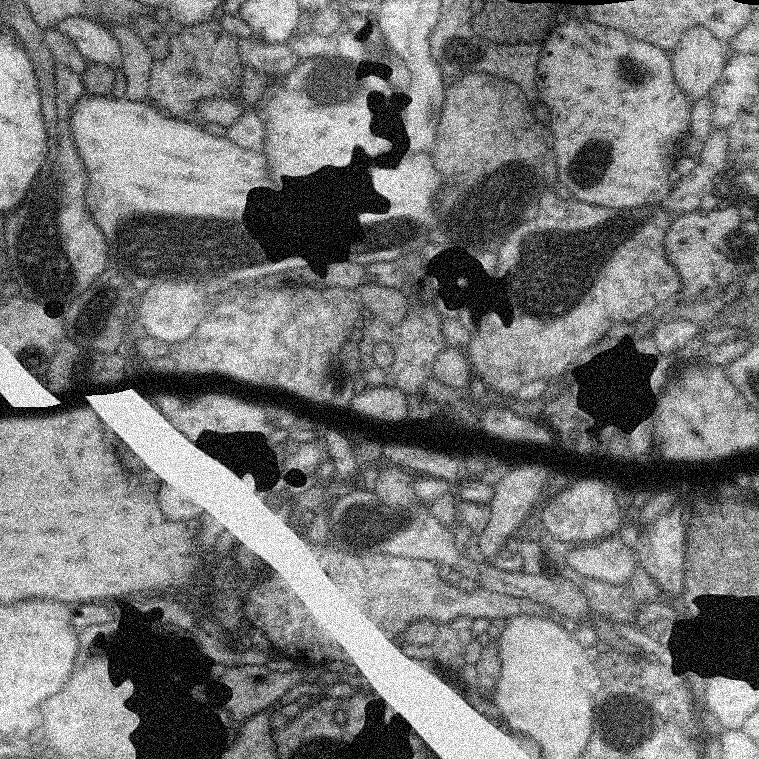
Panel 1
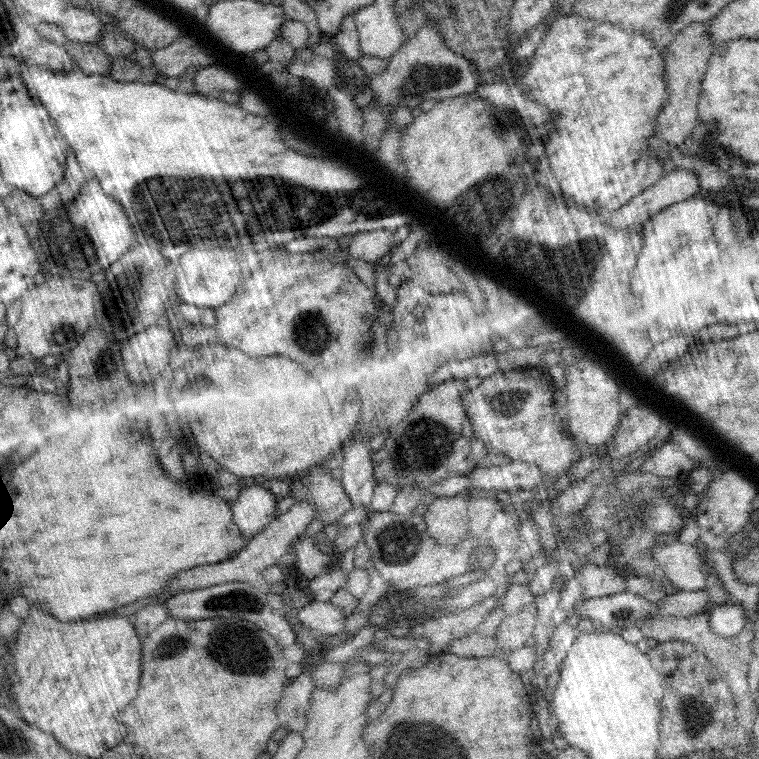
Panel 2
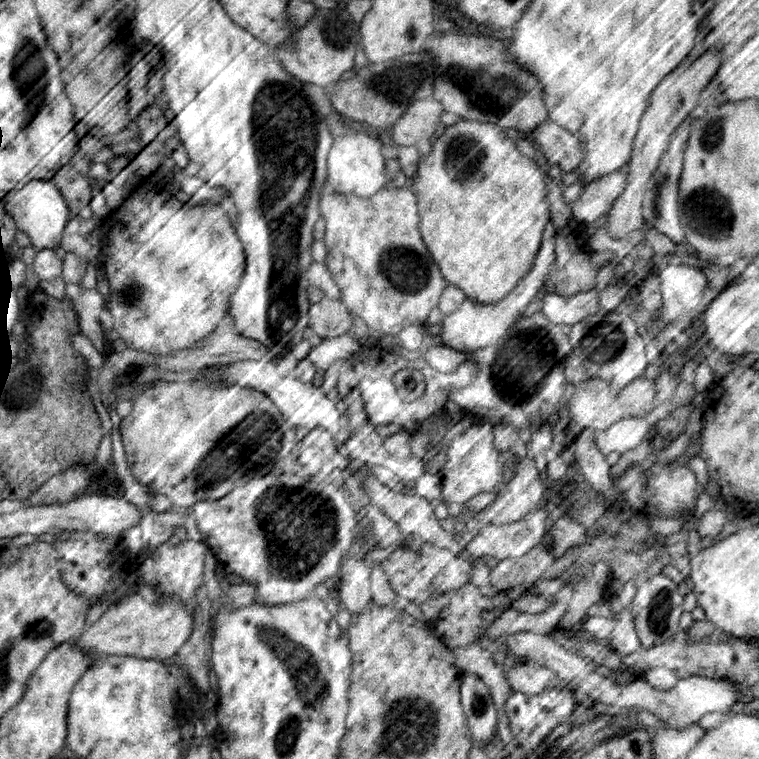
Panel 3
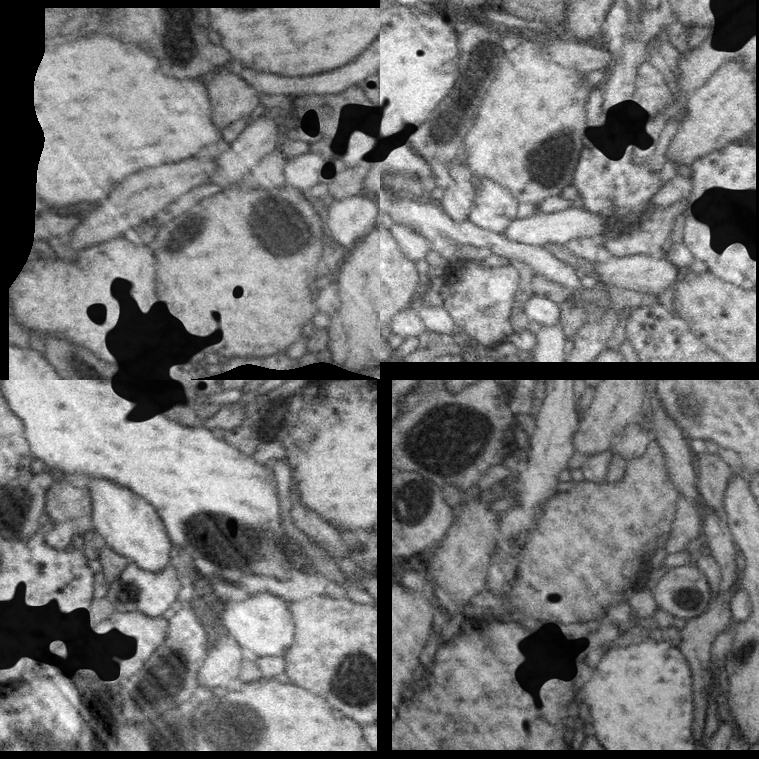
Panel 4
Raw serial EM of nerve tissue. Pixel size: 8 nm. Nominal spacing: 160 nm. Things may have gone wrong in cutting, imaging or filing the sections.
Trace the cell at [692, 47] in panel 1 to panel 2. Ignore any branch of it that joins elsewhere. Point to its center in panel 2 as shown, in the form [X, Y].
[685, 66]

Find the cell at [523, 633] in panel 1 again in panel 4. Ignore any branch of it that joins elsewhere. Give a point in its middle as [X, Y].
[642, 698]

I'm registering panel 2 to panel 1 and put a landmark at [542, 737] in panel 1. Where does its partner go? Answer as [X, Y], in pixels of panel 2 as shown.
[602, 738]

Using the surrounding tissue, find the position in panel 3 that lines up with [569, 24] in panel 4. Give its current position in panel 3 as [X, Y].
[113, 448]

